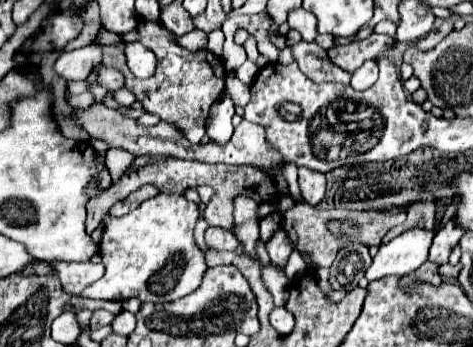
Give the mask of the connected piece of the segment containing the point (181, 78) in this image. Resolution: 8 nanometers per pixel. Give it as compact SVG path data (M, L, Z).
M167 34L165 36L165 52L157 52L157 72L153 78L149 80L139 80L131 74L131 70L127 68L127 58L123 54L123 42L119 46L103 46L105 48L105 58L103 64L109 68L117 68L119 72L125 74L125 86L135 92L137 100L141 102L144 110L150 114L161 116L161 120L173 122L177 126L181 126L185 138L189 138L189 142L201 142L201 138L205 136L205 122L209 116L209 108L211 104L223 94L225 90L225 66L221 62L219 56L207 52L207 50L185 50L183 46L179 46L177 38Z

